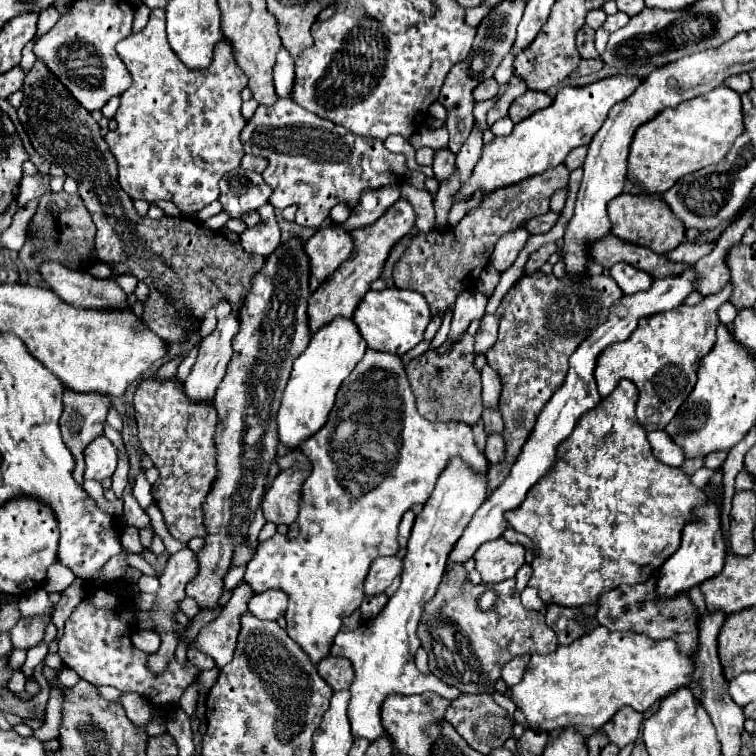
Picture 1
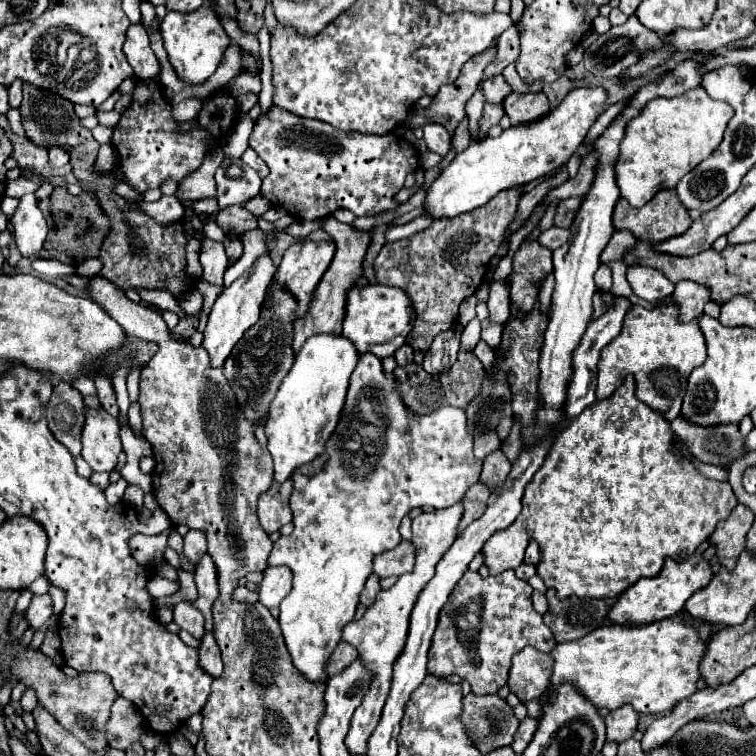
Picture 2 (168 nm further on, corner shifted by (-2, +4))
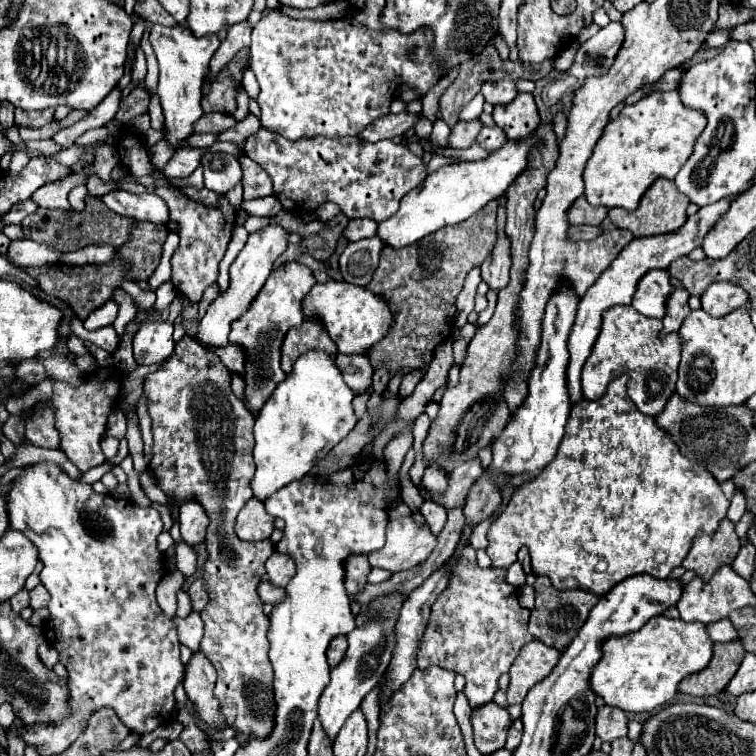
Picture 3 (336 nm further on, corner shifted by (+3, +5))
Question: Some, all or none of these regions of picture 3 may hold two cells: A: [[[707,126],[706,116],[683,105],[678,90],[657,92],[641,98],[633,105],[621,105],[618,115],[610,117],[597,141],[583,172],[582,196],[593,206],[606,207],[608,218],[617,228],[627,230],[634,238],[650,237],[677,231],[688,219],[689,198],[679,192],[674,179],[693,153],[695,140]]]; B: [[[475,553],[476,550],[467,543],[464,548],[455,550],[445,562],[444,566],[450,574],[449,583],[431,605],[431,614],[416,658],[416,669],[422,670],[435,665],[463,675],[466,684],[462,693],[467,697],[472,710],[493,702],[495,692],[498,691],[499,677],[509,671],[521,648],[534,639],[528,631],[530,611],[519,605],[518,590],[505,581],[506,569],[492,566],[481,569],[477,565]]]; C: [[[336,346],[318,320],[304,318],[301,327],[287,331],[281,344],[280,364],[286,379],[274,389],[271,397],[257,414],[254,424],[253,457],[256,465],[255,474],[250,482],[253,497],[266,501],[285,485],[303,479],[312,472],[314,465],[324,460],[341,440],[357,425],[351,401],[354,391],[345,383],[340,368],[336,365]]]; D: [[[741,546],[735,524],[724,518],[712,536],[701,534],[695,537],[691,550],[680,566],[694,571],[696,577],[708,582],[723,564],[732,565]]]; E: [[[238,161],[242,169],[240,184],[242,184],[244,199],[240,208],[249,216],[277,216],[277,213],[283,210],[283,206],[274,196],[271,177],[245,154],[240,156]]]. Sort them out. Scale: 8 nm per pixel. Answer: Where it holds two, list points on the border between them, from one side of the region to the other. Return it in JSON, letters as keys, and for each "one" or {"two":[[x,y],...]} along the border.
{"A":{"two":[[673,180],[657,178],[644,191],[632,210],[621,206],[607,209]]},"B":"one","C":{"two":[[335,356],[322,350],[309,350],[293,363],[290,372],[286,375]]},"D":"one","E":{"two":[[273,195],[258,198],[244,200]]}}

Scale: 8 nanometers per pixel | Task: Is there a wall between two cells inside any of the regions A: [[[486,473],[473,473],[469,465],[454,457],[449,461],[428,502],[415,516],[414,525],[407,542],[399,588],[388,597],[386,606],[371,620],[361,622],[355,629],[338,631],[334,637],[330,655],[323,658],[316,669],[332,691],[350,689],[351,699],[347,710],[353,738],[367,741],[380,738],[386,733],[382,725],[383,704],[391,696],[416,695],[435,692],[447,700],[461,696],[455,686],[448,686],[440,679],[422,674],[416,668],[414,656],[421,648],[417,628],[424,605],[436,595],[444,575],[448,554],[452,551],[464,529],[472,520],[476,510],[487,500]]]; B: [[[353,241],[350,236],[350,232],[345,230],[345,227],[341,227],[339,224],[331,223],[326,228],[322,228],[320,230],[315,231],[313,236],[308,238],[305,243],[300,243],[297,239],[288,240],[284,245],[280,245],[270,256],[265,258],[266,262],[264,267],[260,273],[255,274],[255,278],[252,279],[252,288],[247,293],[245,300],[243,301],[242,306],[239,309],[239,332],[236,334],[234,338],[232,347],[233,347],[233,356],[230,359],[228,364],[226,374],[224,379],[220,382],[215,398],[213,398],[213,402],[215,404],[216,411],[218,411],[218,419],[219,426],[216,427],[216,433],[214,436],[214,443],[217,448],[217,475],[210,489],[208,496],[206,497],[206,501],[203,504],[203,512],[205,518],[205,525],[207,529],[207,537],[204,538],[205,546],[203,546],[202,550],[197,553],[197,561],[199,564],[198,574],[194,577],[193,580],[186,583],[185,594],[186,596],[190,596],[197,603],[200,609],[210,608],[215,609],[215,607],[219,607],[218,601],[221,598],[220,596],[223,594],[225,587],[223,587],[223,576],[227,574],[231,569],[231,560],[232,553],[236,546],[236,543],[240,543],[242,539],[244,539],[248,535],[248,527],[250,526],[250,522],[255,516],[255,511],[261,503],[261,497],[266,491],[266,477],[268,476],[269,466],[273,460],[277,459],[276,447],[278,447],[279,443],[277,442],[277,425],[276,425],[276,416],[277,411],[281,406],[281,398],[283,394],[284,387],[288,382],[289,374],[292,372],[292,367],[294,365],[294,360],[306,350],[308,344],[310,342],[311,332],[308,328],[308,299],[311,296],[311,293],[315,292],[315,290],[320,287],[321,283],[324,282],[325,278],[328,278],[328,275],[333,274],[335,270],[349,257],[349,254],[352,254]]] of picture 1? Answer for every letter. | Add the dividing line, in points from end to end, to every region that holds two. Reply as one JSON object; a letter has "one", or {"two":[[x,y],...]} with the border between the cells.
{"A":{"two":[[330,654],[341,654],[351,663],[354,676],[350,689]]},"B":{"two":[[303,243],[304,255],[308,260],[308,284],[311,292]]}}

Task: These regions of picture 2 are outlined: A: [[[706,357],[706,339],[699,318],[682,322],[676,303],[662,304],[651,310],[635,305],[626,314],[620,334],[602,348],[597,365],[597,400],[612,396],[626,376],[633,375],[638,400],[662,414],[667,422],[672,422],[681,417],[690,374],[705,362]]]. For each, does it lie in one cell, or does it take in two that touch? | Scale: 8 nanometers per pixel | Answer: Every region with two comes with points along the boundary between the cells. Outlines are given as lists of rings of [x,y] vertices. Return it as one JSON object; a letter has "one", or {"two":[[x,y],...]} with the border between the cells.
{"A":"one"}

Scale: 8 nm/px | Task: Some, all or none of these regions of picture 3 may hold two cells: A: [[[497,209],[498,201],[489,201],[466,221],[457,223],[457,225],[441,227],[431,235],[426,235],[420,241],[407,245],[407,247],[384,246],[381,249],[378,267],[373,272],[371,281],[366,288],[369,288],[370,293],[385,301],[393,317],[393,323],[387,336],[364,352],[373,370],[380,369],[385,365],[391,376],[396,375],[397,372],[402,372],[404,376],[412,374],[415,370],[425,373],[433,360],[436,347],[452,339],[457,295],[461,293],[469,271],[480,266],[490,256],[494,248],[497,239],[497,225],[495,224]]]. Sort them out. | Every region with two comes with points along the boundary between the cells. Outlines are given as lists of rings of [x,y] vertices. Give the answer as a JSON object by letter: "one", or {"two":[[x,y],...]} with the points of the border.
{"A":"one"}

